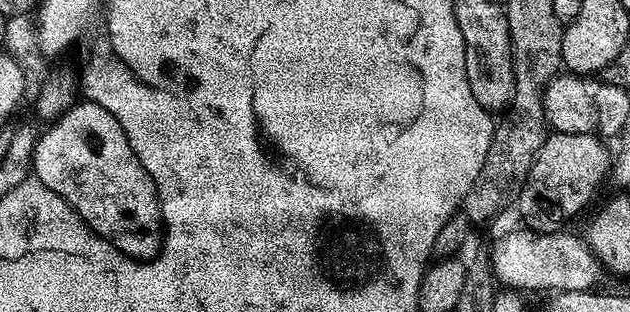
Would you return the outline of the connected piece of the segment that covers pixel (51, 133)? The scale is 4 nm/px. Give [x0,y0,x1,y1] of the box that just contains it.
[32,101,163,259]

